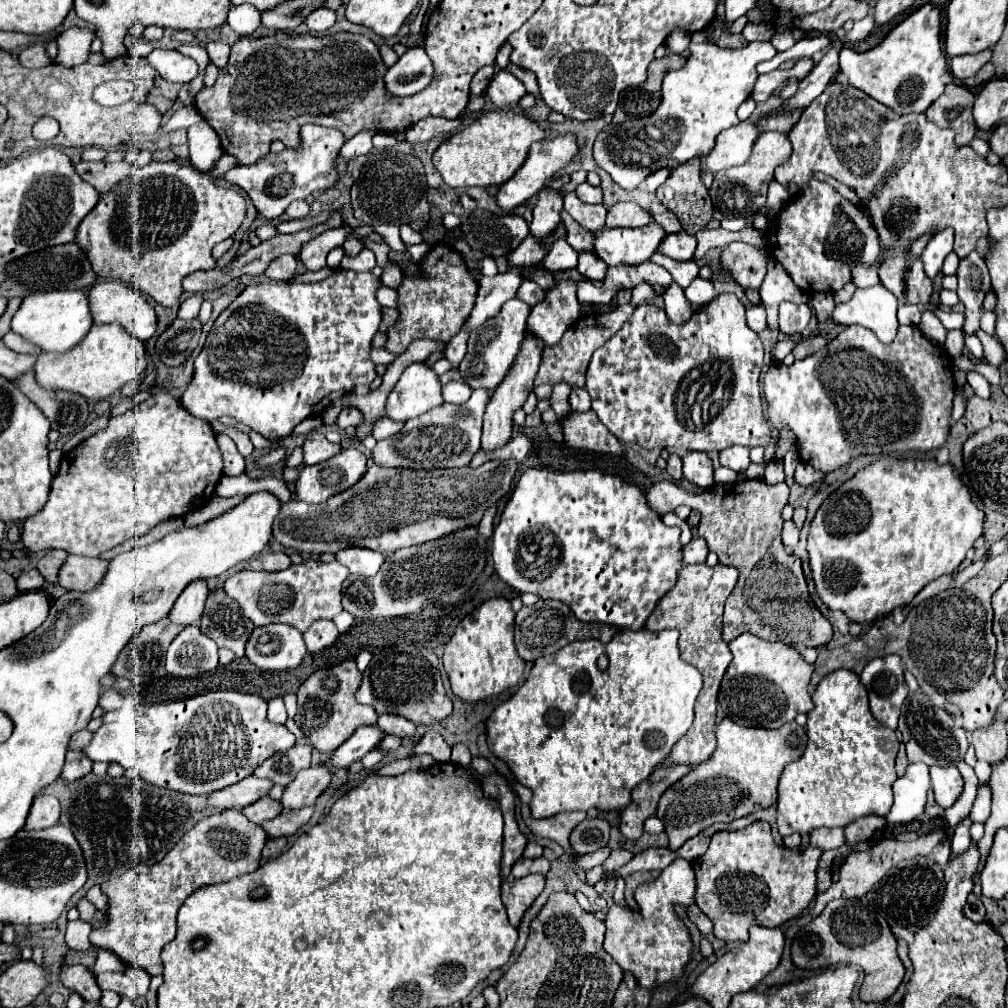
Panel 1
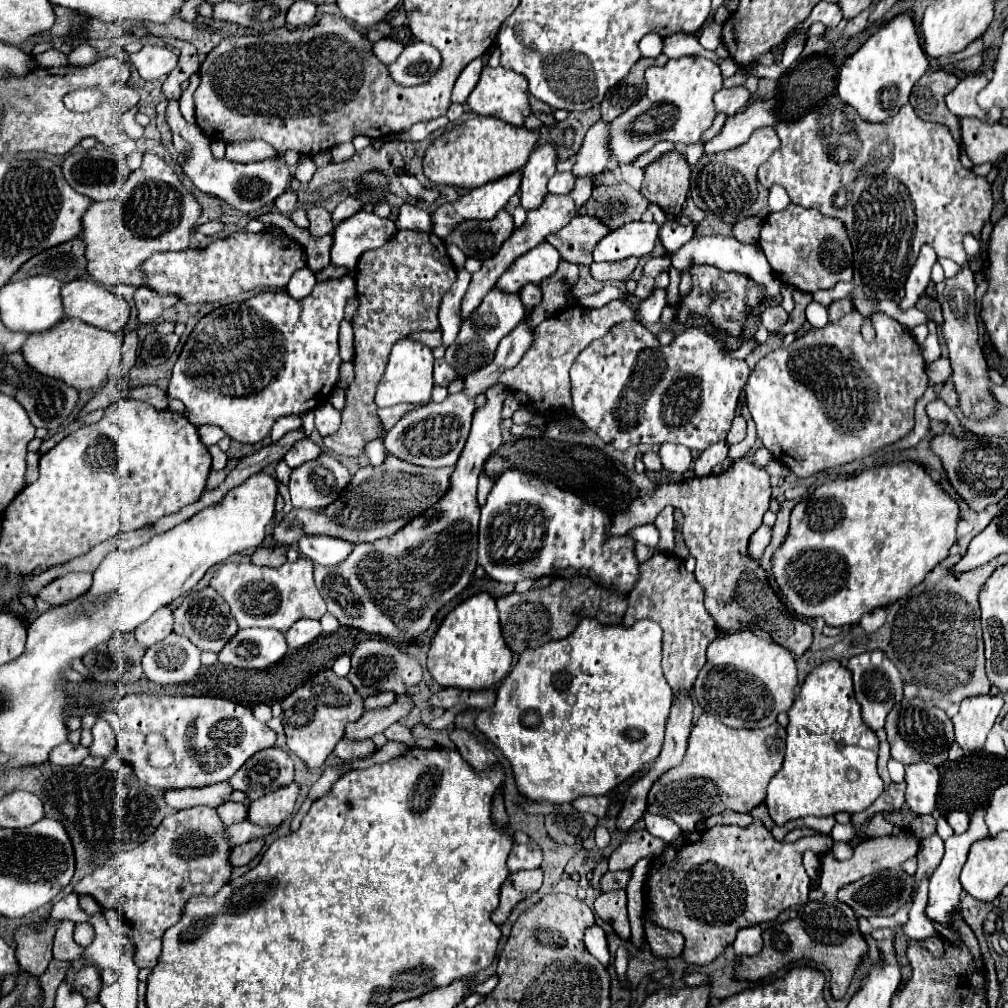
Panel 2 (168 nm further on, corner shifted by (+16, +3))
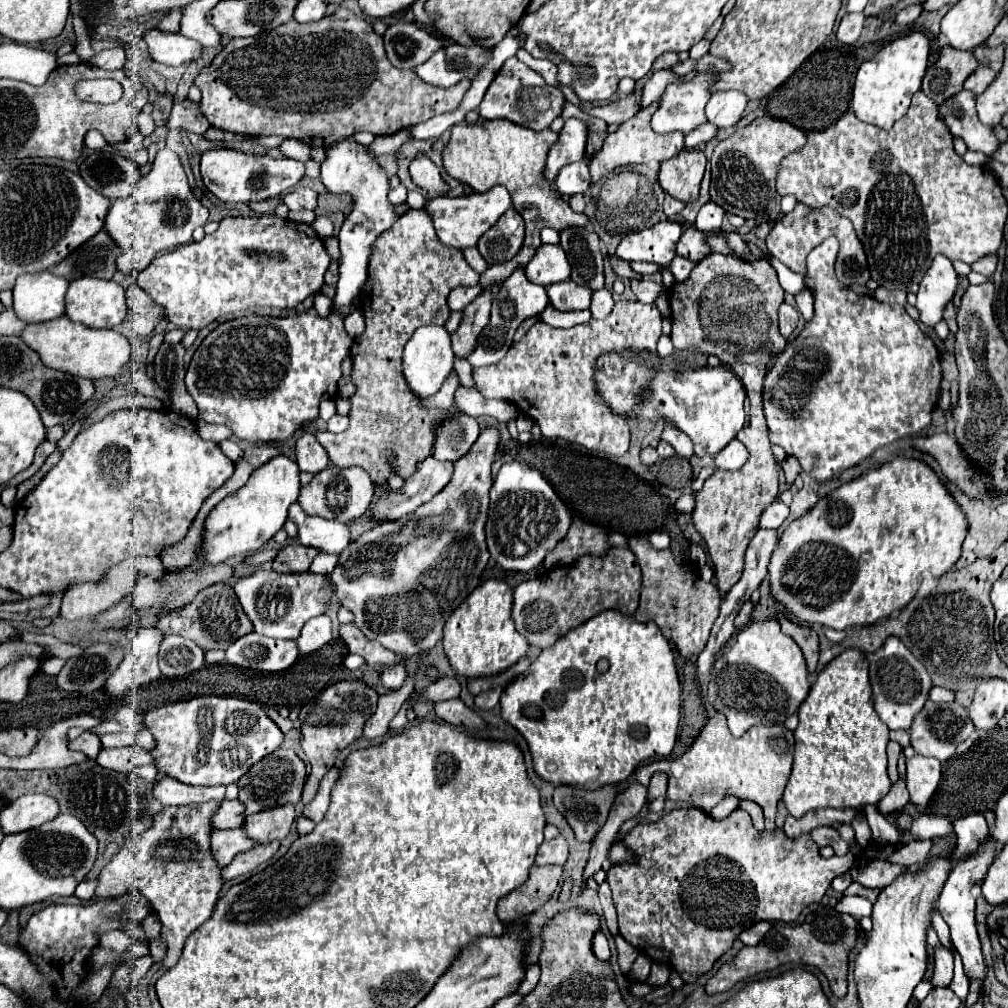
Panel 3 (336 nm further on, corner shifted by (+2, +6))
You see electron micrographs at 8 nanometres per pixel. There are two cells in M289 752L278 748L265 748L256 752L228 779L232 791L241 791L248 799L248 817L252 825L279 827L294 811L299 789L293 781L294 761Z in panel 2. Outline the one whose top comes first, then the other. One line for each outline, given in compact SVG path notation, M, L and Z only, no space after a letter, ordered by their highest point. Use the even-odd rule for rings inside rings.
M265 748L256 752L228 779L232 791L246 794L248 803L288 786L294 777L294 761L289 752Z
M294 781L275 793L266 794L248 804L247 819L252 825L279 827L294 811L299 789Z

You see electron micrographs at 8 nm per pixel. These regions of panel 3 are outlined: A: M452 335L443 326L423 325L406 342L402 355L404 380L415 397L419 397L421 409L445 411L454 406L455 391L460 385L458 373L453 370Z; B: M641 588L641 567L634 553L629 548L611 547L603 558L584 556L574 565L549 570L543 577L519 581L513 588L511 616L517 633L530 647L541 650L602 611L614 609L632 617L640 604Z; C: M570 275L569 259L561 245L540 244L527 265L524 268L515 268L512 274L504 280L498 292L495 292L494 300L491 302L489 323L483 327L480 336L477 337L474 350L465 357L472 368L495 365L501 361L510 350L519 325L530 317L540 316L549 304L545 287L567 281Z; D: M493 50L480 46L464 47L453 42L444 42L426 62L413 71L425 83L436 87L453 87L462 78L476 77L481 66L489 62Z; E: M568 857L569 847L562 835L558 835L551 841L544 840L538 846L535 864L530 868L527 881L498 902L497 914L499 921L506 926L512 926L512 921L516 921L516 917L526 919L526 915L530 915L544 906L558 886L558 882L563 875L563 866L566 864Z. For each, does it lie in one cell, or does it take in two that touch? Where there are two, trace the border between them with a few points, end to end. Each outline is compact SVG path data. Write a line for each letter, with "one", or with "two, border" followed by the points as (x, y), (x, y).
A: two, border (453, 370), (447, 375), (434, 394), (419, 399)
B: one
C: two, border (523, 268), (523, 273), (532, 282), (536, 282), (544, 288)
D: one
E: two, border (534, 864), (556, 864), (562, 866)

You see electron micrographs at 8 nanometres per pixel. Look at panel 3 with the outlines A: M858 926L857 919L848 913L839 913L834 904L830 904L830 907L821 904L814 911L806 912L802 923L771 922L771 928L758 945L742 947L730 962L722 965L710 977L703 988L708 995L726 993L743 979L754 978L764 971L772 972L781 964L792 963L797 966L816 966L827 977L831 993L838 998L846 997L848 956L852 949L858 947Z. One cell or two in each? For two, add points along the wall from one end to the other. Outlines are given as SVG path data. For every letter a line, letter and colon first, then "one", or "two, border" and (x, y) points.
A: one

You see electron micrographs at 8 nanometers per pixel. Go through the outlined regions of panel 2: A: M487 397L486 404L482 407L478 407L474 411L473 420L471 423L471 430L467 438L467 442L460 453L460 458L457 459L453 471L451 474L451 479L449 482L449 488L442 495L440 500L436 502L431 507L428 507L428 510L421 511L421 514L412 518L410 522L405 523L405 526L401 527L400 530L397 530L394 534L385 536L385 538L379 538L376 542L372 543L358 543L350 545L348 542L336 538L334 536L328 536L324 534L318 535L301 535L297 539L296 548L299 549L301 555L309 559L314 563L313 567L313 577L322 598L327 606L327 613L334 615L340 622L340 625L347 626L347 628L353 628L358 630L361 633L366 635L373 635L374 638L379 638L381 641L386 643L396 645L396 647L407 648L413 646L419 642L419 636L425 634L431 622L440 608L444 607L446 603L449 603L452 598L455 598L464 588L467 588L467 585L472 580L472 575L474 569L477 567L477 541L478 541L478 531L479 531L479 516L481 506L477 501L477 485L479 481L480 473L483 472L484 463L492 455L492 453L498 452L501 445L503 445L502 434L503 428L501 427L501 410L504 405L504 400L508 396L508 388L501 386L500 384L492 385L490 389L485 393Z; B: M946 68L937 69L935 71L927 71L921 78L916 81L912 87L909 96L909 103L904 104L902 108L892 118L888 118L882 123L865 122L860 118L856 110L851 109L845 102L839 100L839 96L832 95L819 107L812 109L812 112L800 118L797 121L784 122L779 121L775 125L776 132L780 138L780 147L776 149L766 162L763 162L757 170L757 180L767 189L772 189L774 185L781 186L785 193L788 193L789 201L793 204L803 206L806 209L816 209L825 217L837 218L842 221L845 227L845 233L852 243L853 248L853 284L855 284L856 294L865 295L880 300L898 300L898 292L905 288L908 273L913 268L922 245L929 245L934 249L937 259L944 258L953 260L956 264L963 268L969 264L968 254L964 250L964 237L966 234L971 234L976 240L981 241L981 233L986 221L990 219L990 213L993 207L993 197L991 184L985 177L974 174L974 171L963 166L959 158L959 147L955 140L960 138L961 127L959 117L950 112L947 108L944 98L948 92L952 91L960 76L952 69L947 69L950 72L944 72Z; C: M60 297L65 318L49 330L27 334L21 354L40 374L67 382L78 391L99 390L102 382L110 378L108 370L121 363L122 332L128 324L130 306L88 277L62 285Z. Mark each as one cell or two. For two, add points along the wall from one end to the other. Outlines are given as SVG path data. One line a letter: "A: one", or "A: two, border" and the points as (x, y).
A: two, border (353, 545), (348, 555), (334, 565), (314, 563)
B: two, border (910, 102), (913, 109), (923, 119), (941, 123), (955, 139)
C: two, border (65, 317), (77, 317), (89, 325), (121, 334)

